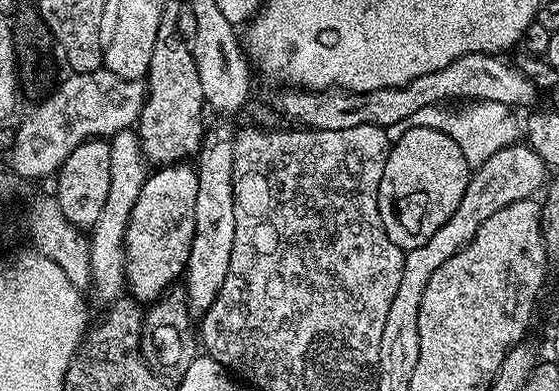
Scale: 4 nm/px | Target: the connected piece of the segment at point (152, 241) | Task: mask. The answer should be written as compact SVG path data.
M176 163L156 168L141 187L137 203L129 215L125 231L125 289L130 296L140 303L154 303L184 276L189 263L189 251L193 247L193 207L197 203L196 166L191 163Z

